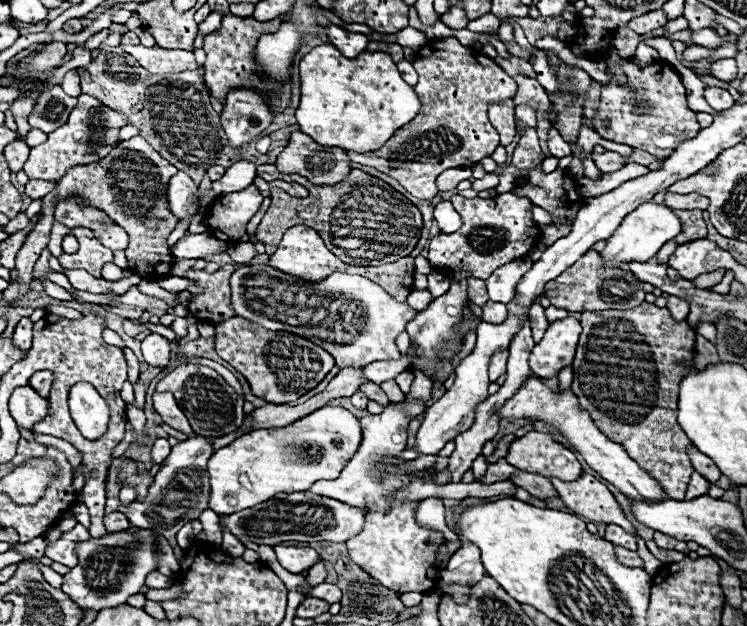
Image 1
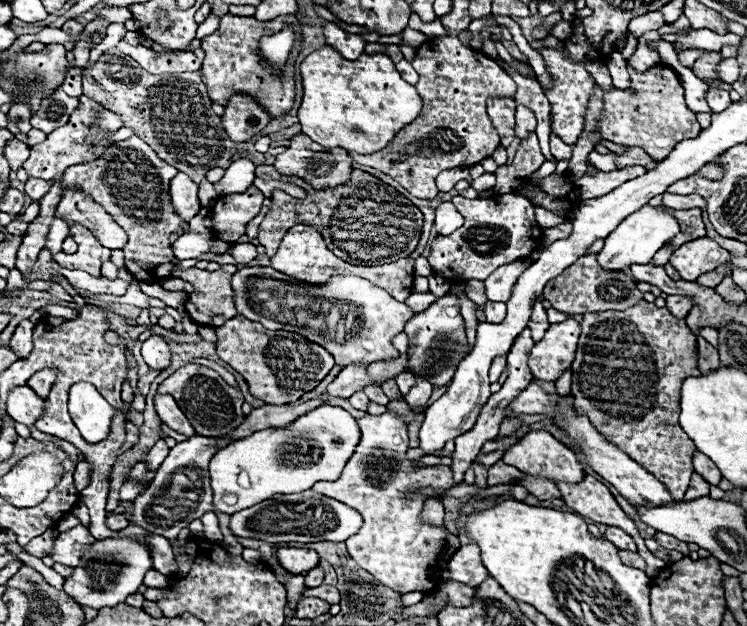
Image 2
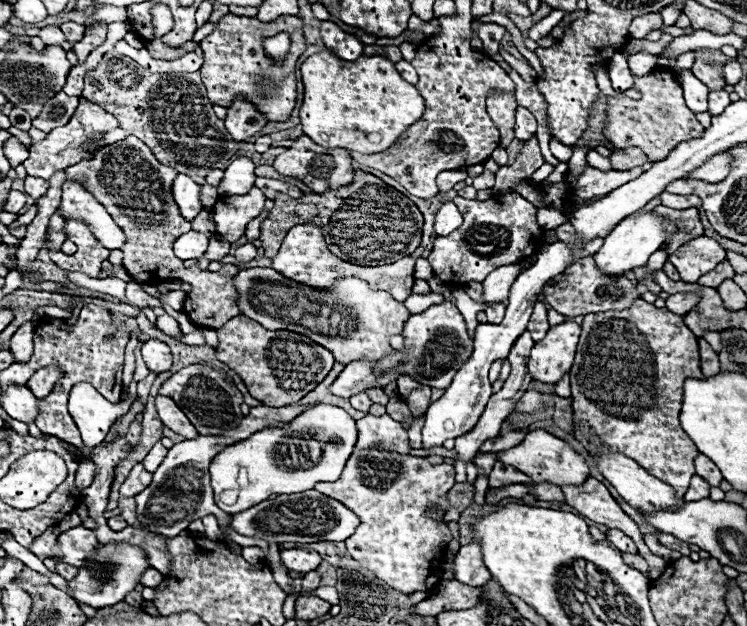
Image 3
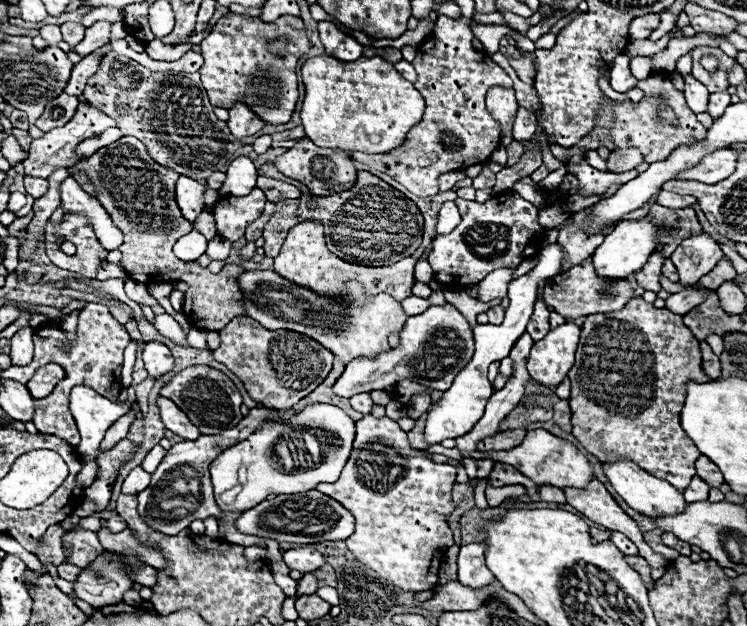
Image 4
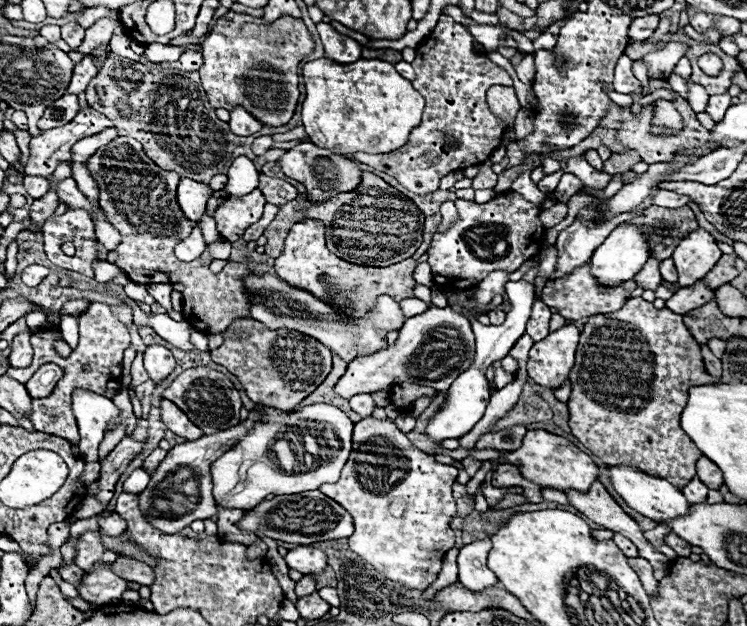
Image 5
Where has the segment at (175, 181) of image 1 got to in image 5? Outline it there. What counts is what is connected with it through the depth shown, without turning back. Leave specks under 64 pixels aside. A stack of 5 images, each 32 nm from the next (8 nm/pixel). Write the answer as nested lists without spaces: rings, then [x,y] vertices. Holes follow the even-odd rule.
[[[180,178],[178,182],[178,204],[182,208],[182,212],[186,214],[188,220],[196,222],[204,210],[206,210],[206,198],[210,194],[210,186],[208,184],[200,184],[196,180],[190,180],[190,178]]]

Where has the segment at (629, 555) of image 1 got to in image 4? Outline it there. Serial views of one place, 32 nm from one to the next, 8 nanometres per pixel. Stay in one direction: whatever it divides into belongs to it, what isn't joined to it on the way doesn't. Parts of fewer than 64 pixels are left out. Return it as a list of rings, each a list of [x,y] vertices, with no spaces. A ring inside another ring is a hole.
[[[624,556],[624,560],[626,560],[636,572],[642,574],[642,578],[646,580],[646,586],[648,586],[648,588],[654,586],[654,580],[650,578],[650,566],[648,566],[648,562],[646,562],[644,558],[640,558],[640,556]]]

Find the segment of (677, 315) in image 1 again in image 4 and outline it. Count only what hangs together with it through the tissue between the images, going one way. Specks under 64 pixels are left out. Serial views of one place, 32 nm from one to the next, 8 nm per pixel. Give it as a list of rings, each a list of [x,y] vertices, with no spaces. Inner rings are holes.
[[[702,288],[700,290],[682,290],[678,294],[672,294],[666,300],[666,308],[670,308],[670,312],[678,312],[680,316],[684,316],[686,312],[690,312],[690,308],[696,308],[702,302]]]

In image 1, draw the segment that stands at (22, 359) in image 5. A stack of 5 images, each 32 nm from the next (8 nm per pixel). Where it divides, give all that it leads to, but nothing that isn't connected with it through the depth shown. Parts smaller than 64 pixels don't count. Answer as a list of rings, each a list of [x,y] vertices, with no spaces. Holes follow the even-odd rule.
[[[22,318],[18,322],[18,326],[14,330],[14,336],[12,336],[14,338],[14,344],[18,348],[30,350],[30,346],[32,346],[32,326],[34,326],[34,322],[30,318]]]

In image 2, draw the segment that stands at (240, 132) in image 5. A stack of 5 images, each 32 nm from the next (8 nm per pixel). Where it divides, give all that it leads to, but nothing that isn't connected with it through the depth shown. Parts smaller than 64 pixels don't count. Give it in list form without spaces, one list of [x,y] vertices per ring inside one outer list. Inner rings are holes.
[[[236,92],[226,104],[222,126],[234,144],[248,142],[270,124],[270,114],[250,94]]]

